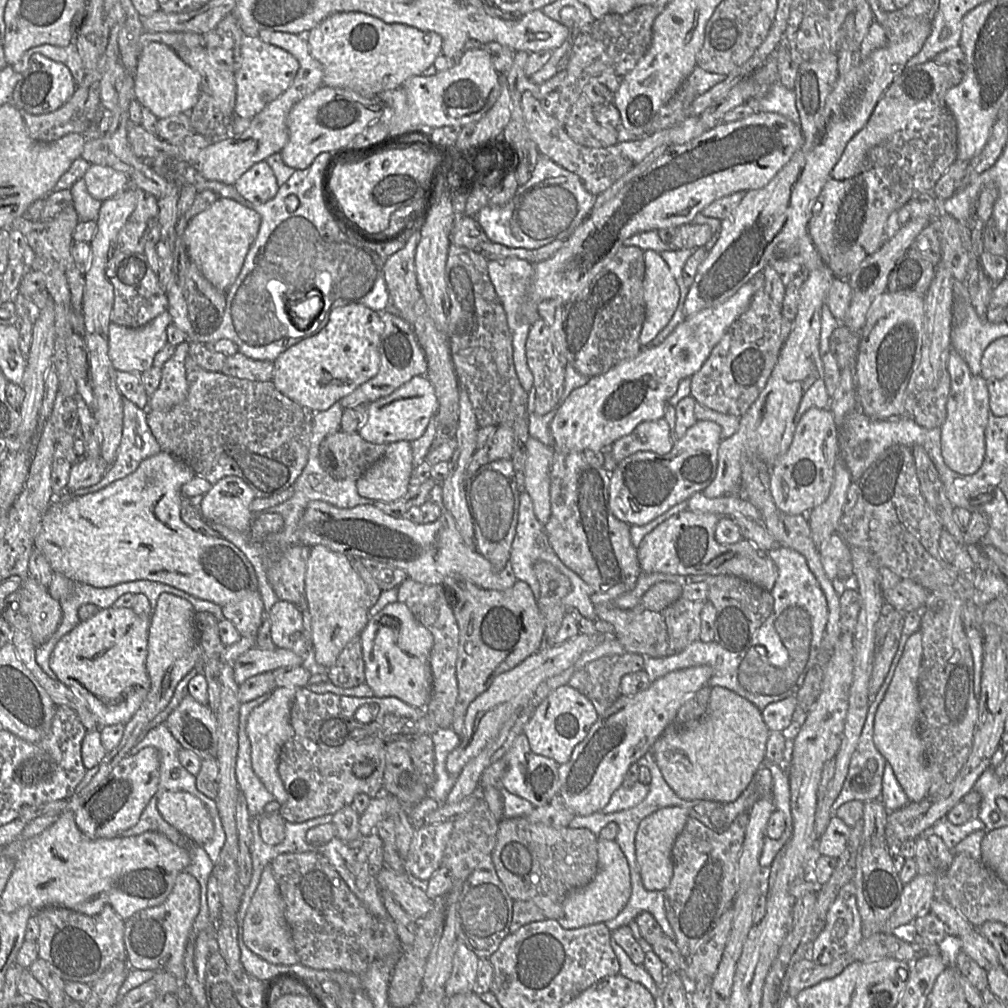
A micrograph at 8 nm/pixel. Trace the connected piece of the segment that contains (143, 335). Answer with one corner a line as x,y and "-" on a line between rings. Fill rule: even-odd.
166,310
147,324
132,328
111,322
108,327
108,352
114,368
118,371
138,371
150,369
156,353
167,343
167,327
172,322

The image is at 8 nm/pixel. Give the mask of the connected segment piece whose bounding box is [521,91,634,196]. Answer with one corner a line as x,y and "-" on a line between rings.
531,92
523,93
521,107
526,127
539,153
576,174
585,189
592,195
602,194
634,166
629,159
621,154
616,145
606,148
590,148
573,141
565,131
564,126
554,116
545,112
541,101
536,99

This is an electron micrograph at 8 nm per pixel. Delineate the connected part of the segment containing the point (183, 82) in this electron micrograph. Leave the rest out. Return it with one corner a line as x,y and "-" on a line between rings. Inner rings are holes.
150,42
141,48
134,79
135,99
158,119
188,114
201,93
201,75
185,63
170,46
160,42

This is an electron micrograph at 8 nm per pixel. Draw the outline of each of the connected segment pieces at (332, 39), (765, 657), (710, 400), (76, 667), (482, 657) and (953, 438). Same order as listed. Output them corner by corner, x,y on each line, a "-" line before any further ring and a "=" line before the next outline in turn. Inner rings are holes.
360,12
334,13
305,37
311,56
322,66
322,86
349,89
365,98
376,98
381,92
401,87
410,77
422,75
442,52
442,38
435,32
424,32
404,24
385,23
=
783,546
766,553
778,568
778,577
771,590
774,608
749,644
740,651
730,651
716,641
704,642
699,639
682,651
666,657
642,655
643,670
650,682
672,671
708,665
712,667
713,675
707,686
729,689
750,701
761,712
769,704
797,694
807,672
817,663
828,622
828,603
804,555
=
764,288
759,289
752,297
747,310
742,313
728,328
724,336
712,349
702,367
691,376
691,395
702,405
720,413
741,417
756,401
764,389
779,352
783,346
781,336
782,306
775,303
=
108,607
80,623
64,635
50,656
50,667
55,679
74,690
96,719
99,728
126,724
138,710
150,688
146,669
148,636
151,616
141,616
133,608
=
450,575
443,580
442,586
444,592
453,590
457,598
452,609
459,629
456,660
458,695
450,728
461,740
470,703
486,691
497,676
539,651
545,622
531,588
521,580
509,589
498,591
482,589
461,575
=
951,349
947,362
951,388
947,400
947,418
941,427
941,451
946,465
956,473
972,475
982,466
986,455
985,430
988,424
989,393
987,381
973,375
958,352

